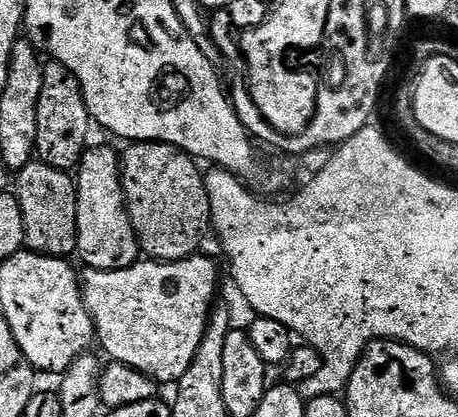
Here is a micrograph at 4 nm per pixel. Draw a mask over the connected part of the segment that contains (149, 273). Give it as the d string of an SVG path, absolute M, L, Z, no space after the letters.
M201 256L185 257L182 261L138 259L131 267L115 271L86 268L80 274L81 294L93 320L95 337L99 345L101 341L109 361L123 363L162 386L181 380L195 359L195 351L199 351L217 297L217 265L211 258Z

